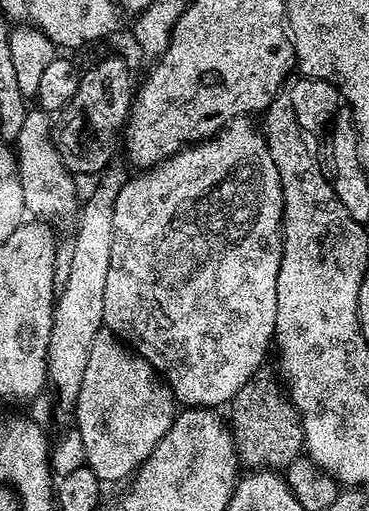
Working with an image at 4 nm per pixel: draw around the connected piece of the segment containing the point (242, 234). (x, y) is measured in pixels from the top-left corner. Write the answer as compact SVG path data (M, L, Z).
M240 117L229 121L215 135L186 145L175 154L163 159L155 167L140 170L131 175L120 190L113 206L112 257L105 282L103 327L119 336L136 355L140 355L154 371L159 372L174 391L176 400L184 408L210 407L219 409L230 404L241 385L249 381L264 366L267 347L272 346L277 321L277 273L281 269L283 252L283 190L281 177L277 177L277 165L269 157L262 130L251 124L252 120Z

